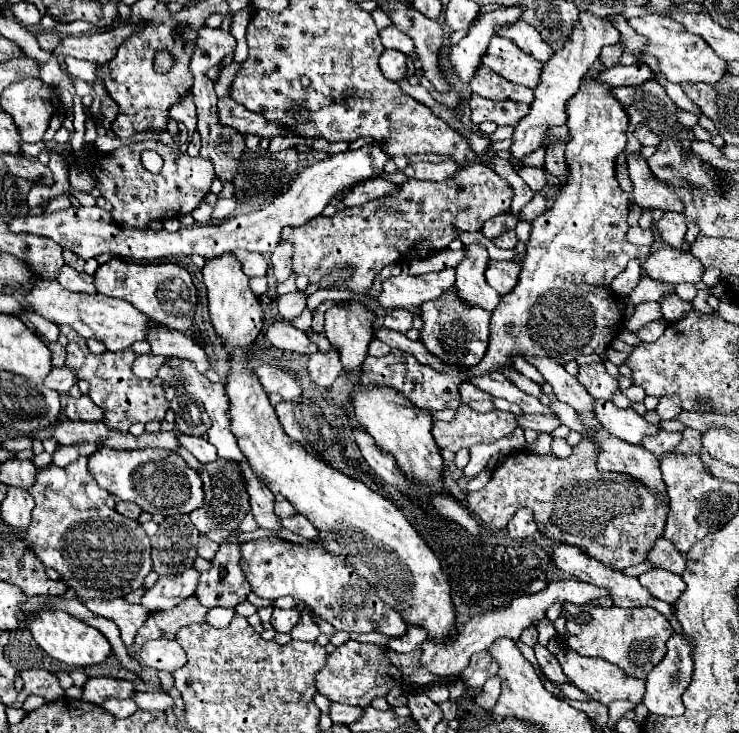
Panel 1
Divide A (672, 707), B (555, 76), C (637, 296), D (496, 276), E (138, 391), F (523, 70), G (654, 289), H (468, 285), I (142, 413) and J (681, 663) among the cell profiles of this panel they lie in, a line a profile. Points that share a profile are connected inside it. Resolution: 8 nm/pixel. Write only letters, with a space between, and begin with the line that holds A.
A J
B
C G
D
E I
F
H

